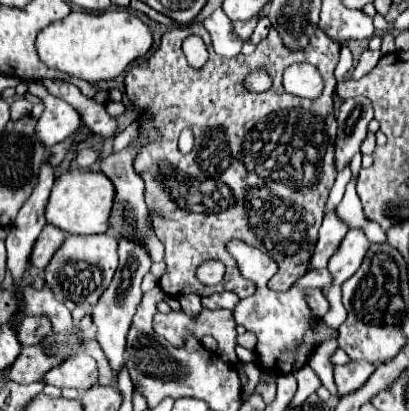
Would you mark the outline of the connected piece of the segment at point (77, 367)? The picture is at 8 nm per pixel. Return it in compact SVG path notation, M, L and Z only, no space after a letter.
M78 354L74 360L66 360L66 364L60 364L58 368L52 368L44 376L44 382L52 384L56 388L88 390L88 388L98 384L96 360L88 354Z

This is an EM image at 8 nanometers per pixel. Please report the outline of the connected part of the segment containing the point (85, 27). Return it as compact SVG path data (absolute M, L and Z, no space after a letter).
M124 8L104 12L80 10L70 12L70 16L66 16L64 20L58 20L46 30L42 30L36 40L36 50L40 60L46 62L46 66L82 80L100 82L114 80L116 76L120 76L134 60L148 54L152 42L154 36L150 26Z

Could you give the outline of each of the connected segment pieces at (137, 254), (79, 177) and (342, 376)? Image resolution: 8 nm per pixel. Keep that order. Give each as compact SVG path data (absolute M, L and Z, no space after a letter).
M122 236L118 240L118 254L120 254L120 266L118 266L118 270L116 270L110 286L100 296L98 304L92 308L92 318L94 318L94 324L98 328L96 338L98 338L104 354L108 356L110 366L114 368L114 372L118 372L120 366L124 364L126 334L128 334L128 328L132 324L132 316L136 312L136 306L140 304L140 298L142 298L140 284L142 284L144 274L152 266L152 260L150 260L146 248L140 242L136 242L136 240L130 240L130 238L124 238Z
M70 170L62 174L52 188L46 220L58 224L68 234L104 234L110 228L110 212L116 188L100 170Z
M352 360L344 366L334 366L334 382L342 394L350 394L354 388L360 388L374 370L372 364Z

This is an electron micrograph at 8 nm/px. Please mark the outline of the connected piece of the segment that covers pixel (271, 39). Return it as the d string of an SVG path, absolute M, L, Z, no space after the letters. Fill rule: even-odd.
M194 22L192 26L182 26L182 28L170 30L162 36L162 44L160 44L158 52L154 52L152 58L148 58L144 64L134 66L126 74L126 80L124 80L126 94L132 100L132 104L142 114L152 116L152 122L148 122L142 128L142 134L148 128L160 128L160 132L162 132L160 144L150 144L150 146L142 148L142 152L138 154L138 172L144 176L146 186L152 188L152 180L162 184L162 180L170 178L172 174L178 174L178 176L186 174L186 178L192 178L196 182L212 180L216 184L216 198L196 198L196 210L174 206L174 198L166 192L166 188L162 188L162 194L156 194L156 190L146 192L148 208L154 212L160 212L164 216L164 218L154 220L154 232L160 238L160 242L166 246L164 260L168 266L168 272L160 278L160 288L168 296L182 296L182 294L212 296L216 292L234 292L238 298L246 298L250 294L254 294L256 292L254 282L242 280L242 276L238 276L238 268L234 268L234 260L230 260L230 254L226 252L226 240L240 238L240 240L246 240L248 244L262 248L266 254L274 256L274 260L278 262L280 268L278 268L278 274L270 280L270 290L284 292L284 290L292 288L296 284L296 280L300 280L310 270L308 268L310 262L306 262L306 260L314 254L318 230L320 230L320 224L324 218L328 192L336 180L334 142L336 142L338 122L334 116L334 100L332 98L336 92L334 70L338 64L340 46L336 42L332 42L322 30L316 30L316 34L310 38L310 42L304 50L288 50L282 44L282 38L276 28L270 28L268 38L264 38L258 44L256 52L250 56L238 54L234 58L222 58L222 56L214 54L214 50L210 46L212 46L210 36L200 22ZM188 34L202 36L204 44L208 46L210 60L200 70L194 70L192 66L188 66L188 62L184 58L180 44ZM294 62L310 62L320 70L326 86L324 86L324 92L318 100L306 100L306 98L298 98L298 96L284 92L282 72ZM260 66L264 66L272 74L274 84L268 92L250 94L248 90L244 90L242 80L246 78L248 72L252 72ZM184 128L192 128L194 136L196 136L194 152L188 156L180 154L180 150L176 146L178 144L176 140ZM206 260L220 260L226 264L224 280L216 286L206 286L196 278L198 266Z

